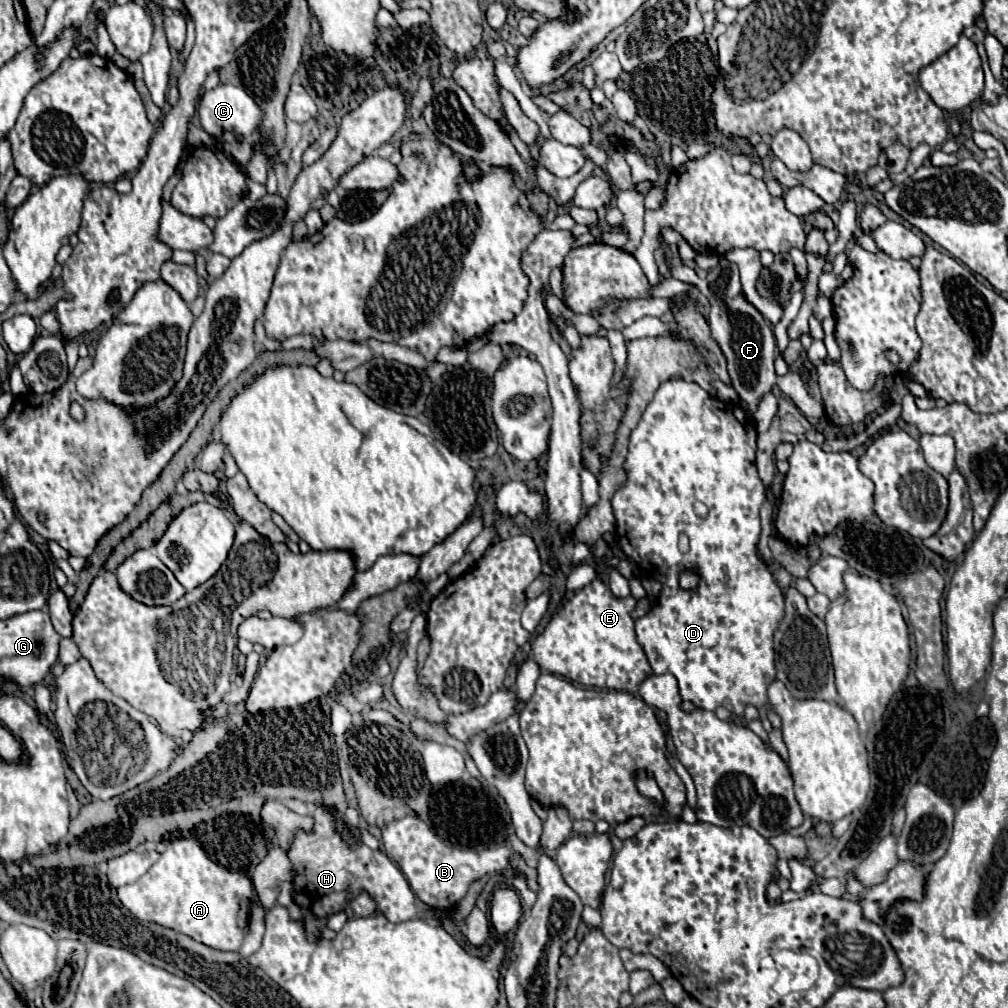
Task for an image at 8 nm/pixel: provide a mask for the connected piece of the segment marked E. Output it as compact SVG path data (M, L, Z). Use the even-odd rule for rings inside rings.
M594 580L576 592L554 614L546 630L532 642L534 662L552 674L570 678L576 684L588 688L608 688L638 692L642 682L652 674L648 658L644 656L634 634L634 620L630 612L636 600L616 598L602 580Z

